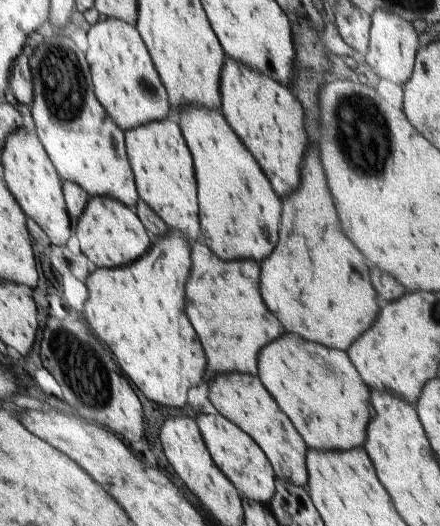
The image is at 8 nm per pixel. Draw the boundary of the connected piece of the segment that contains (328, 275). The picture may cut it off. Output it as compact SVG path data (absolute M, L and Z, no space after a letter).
M314 148L306 156L300 188L282 200L280 242L262 262L259 286L266 308L280 320L286 332L320 342L328 348L348 350L379 315L381 308L376 304L376 292L370 284L364 256L340 230Z

